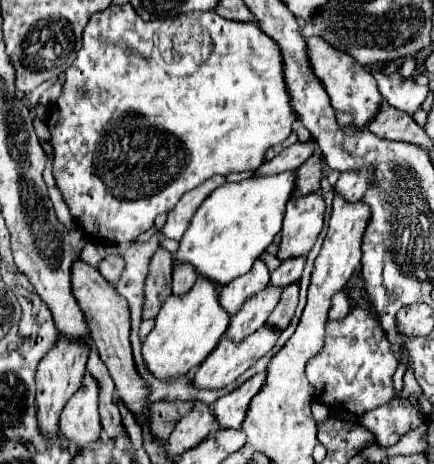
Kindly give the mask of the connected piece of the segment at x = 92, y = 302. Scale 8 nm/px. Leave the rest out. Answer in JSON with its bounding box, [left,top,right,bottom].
[71,261,149,429]

